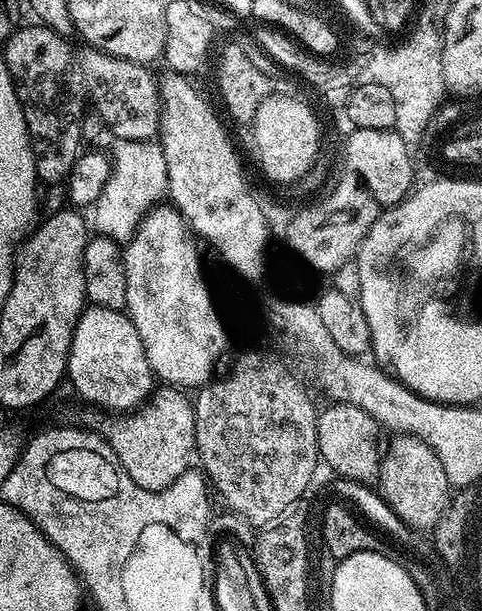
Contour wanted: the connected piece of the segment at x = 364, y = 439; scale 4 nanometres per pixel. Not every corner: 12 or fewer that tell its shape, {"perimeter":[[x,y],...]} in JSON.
{"perimeter":[[336,402],[317,413],[317,451],[334,477],[372,485],[379,425]]}

